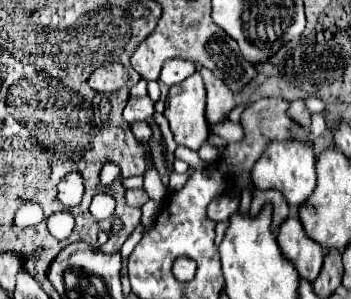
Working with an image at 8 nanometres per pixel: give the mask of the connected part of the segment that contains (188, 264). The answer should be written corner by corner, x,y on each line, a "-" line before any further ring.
178,258
174,262
174,276
178,276
178,280
192,280
196,274
196,264
190,258

